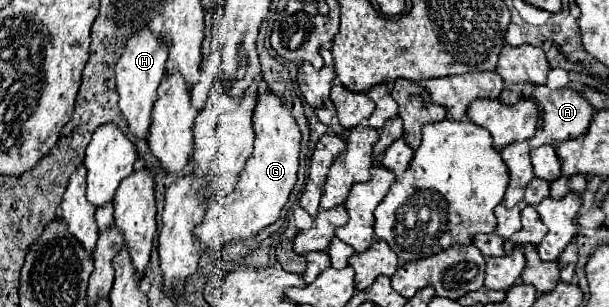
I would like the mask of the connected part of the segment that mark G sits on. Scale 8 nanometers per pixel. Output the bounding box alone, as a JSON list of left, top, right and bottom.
[195,91,301,249]

